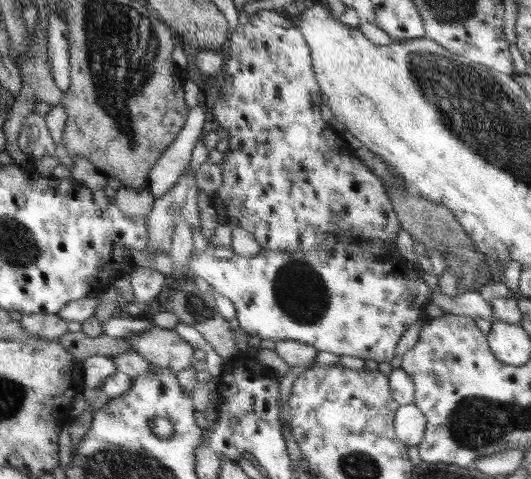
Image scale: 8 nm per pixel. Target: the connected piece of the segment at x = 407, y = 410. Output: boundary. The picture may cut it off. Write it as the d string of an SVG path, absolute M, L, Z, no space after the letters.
M415 403L399 405L395 412L393 430L395 436L407 446L416 446L423 440L426 418Z

